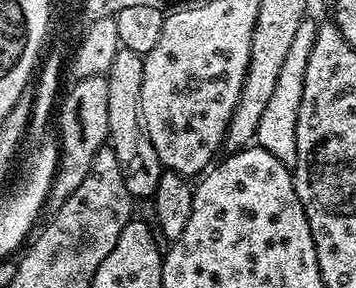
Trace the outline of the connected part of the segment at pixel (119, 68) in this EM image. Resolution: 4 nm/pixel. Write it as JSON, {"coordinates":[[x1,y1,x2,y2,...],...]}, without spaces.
{"coordinates":[[122,48,113,56,113,64,109,65,105,75,109,84,109,149,117,156,117,164,121,164,121,180,125,180,125,188,129,188,131,197,135,200,150,199,154,195,157,180,161,180,165,169,147,138,147,131,139,116,141,76,145,76,143,55]]}

